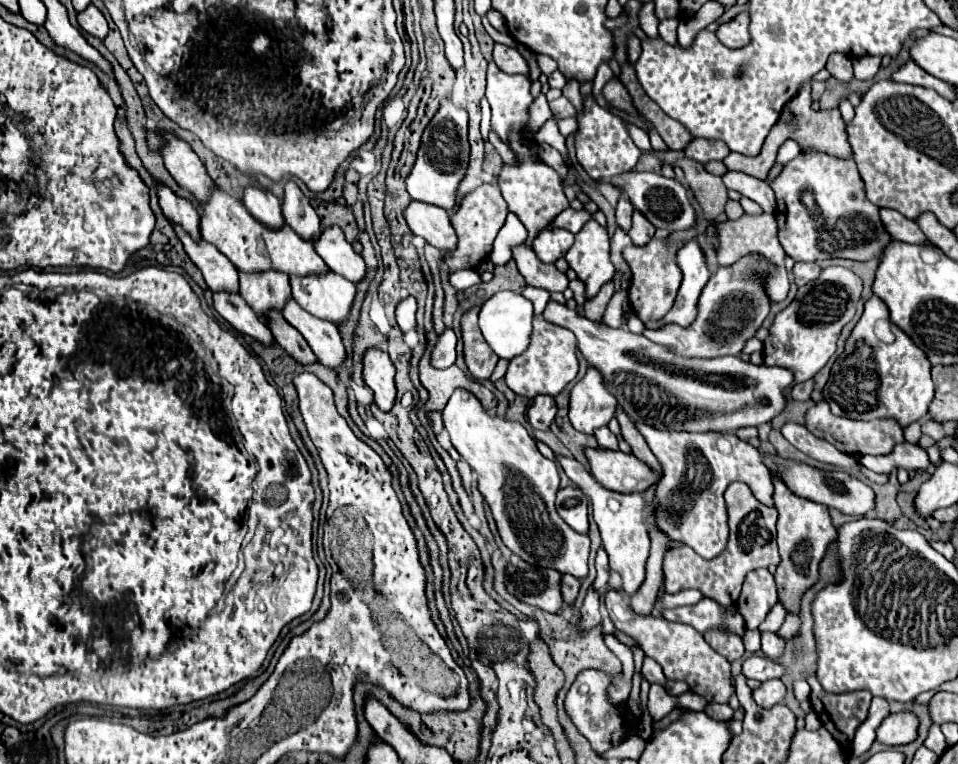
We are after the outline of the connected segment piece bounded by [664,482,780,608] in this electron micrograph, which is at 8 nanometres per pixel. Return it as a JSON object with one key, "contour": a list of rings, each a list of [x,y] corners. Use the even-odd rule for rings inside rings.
{"contour":[[[732,482],[728,486],[726,508],[728,508],[728,512],[732,512],[732,532],[730,532],[730,540],[728,540],[724,552],[720,552],[720,556],[716,556],[712,560],[702,560],[688,546],[674,546],[664,554],[664,576],[666,576],[666,592],[668,594],[676,594],[686,588],[696,588],[706,598],[716,600],[724,608],[730,608],[732,604],[736,604],[740,590],[742,590],[742,582],[750,570],[780,562],[778,546],[776,546],[776,520],[778,520],[776,508],[768,508],[768,506],[760,504],[752,496],[750,488],[742,482]],[[752,512],[756,514],[756,518],[746,520]]]}

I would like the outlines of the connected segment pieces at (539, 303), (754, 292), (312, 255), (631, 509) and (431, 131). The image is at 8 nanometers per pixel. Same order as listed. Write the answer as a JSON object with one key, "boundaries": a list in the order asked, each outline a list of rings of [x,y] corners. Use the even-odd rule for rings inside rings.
{"boundaries":[[[[526,286],[526,288],[524,288],[522,296],[524,296],[524,298],[528,298],[528,300],[534,304],[534,314],[536,314],[536,316],[540,316],[540,314],[544,312],[546,304],[550,302],[550,294],[548,294],[548,292],[538,290],[538,288],[530,288],[530,286]]],[[[744,256],[734,266],[718,268],[718,272],[708,280],[706,288],[698,300],[698,318],[692,326],[680,328],[668,324],[662,330],[644,330],[642,334],[662,346],[672,348],[680,356],[688,358],[716,358],[716,356],[738,356],[746,340],[756,334],[764,318],[770,312],[770,300],[762,286],[762,274],[772,266],[764,258]]],[[[214,186],[210,198],[200,204],[200,236],[212,242],[230,262],[242,272],[262,272],[262,270],[280,270],[284,274],[322,274],[328,270],[324,260],[314,252],[308,240],[302,240],[288,224],[282,228],[268,228],[262,222],[254,220],[244,208],[242,200],[230,196],[228,192]]],[[[556,454],[556,460],[564,468],[566,476],[574,484],[578,484],[580,490],[592,500],[592,516],[594,516],[594,522],[600,528],[602,548],[608,554],[610,568],[620,574],[624,592],[632,596],[642,586],[642,582],[646,578],[646,560],[648,560],[648,550],[650,550],[650,536],[648,536],[648,528],[646,528],[646,522],[644,522],[644,504],[646,504],[646,500],[640,494],[608,492],[574,458],[566,458],[566,456]]],[[[444,98],[440,102],[438,112],[424,128],[416,162],[406,178],[406,190],[412,196],[412,200],[434,204],[452,212],[456,206],[456,188],[468,170],[468,154],[468,114],[464,108],[456,106],[452,98]]]]}

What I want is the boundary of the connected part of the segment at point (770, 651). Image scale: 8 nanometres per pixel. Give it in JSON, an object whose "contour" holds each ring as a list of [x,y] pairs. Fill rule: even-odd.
{"contour":[[[762,632],[762,648],[760,650],[764,652],[764,656],[768,656],[768,658],[774,660],[774,658],[782,656],[782,652],[784,652],[784,640],[778,638],[772,632]]]}

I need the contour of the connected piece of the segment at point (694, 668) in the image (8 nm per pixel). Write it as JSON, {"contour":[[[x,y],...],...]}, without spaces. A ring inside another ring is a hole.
{"contour":[[[610,588],[606,592],[604,602],[606,602],[606,610],[608,610],[616,630],[622,630],[628,636],[632,636],[640,644],[644,654],[654,658],[662,666],[666,678],[686,682],[692,692],[704,696],[708,702],[714,702],[714,700],[720,704],[728,702],[728,698],[732,694],[730,662],[724,660],[720,654],[716,654],[706,644],[706,640],[702,638],[700,632],[696,632],[692,626],[674,624],[674,622],[668,622],[664,618],[654,618],[654,616],[642,618],[642,616],[634,614],[634,610],[628,604],[628,596],[622,590]]]}

